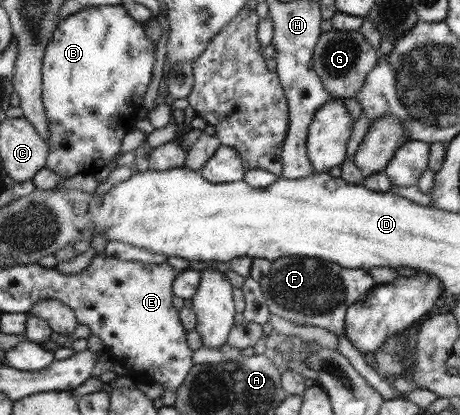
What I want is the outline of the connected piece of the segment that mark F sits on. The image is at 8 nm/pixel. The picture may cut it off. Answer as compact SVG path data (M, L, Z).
M287 256L273 260L269 271L258 281L258 284L269 313L281 319L301 323L301 325L313 325L313 327L327 329L333 335L345 334L346 309L358 299L365 297L376 285L367 270L363 268L344 268L325 259L301 258L300 256Z

